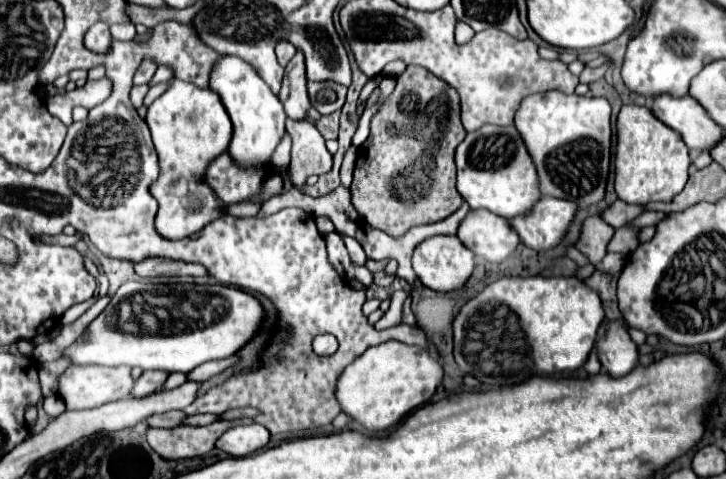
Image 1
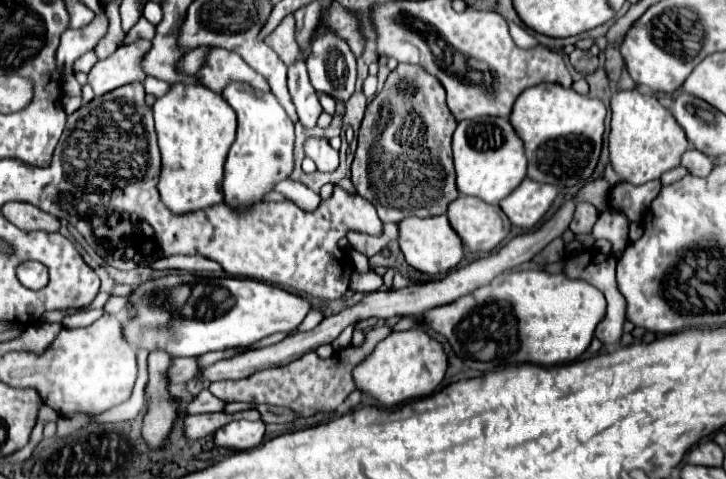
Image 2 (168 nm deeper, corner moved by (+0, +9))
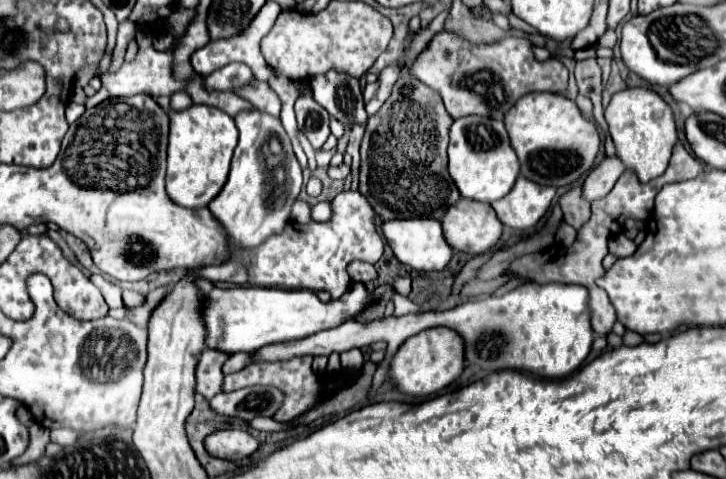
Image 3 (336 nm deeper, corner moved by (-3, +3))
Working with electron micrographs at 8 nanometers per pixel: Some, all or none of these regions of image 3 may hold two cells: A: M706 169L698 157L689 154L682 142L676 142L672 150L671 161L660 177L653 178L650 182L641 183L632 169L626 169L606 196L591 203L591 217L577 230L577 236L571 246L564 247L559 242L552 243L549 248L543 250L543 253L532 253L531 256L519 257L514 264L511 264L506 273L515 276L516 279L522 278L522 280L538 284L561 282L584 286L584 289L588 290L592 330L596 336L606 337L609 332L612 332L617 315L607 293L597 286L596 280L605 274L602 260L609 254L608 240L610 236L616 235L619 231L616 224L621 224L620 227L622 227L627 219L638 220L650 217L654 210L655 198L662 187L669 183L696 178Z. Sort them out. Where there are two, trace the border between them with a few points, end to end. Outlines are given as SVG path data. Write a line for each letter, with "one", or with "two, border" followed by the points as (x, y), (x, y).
A: one

